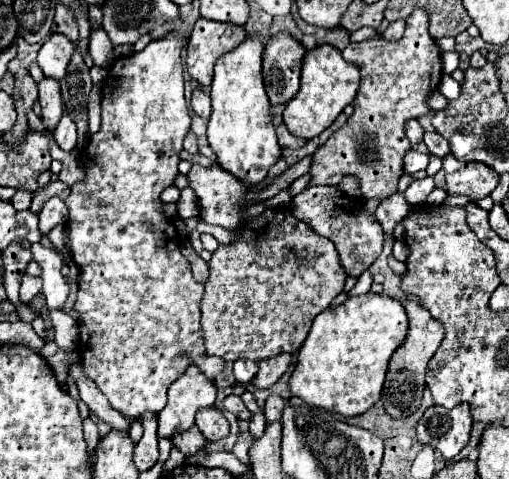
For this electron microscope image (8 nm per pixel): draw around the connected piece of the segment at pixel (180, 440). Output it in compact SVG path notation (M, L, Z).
M193 425L189 431L185 433L179 433L173 437L173 445L185 455L185 457L191 457L199 451L205 451L205 443L207 439L201 435L201 431Z

